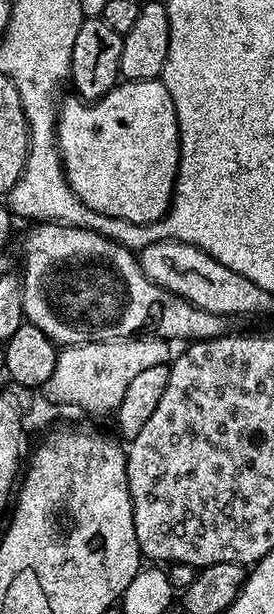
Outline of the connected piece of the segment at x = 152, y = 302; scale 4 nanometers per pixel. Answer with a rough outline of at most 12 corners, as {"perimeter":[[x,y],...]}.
{"perimeter":[[35,222],[25,322],[58,345],[218,339],[100,233]]}

